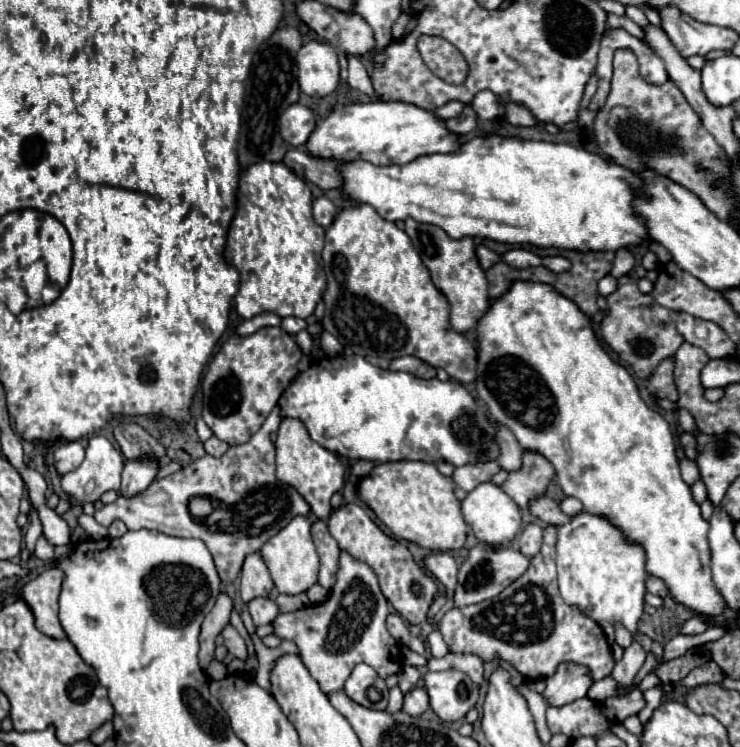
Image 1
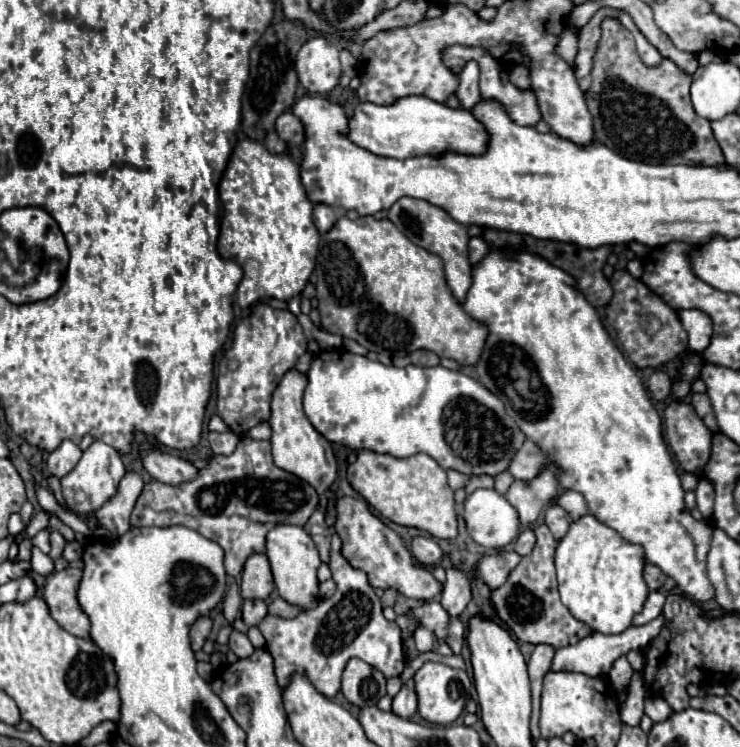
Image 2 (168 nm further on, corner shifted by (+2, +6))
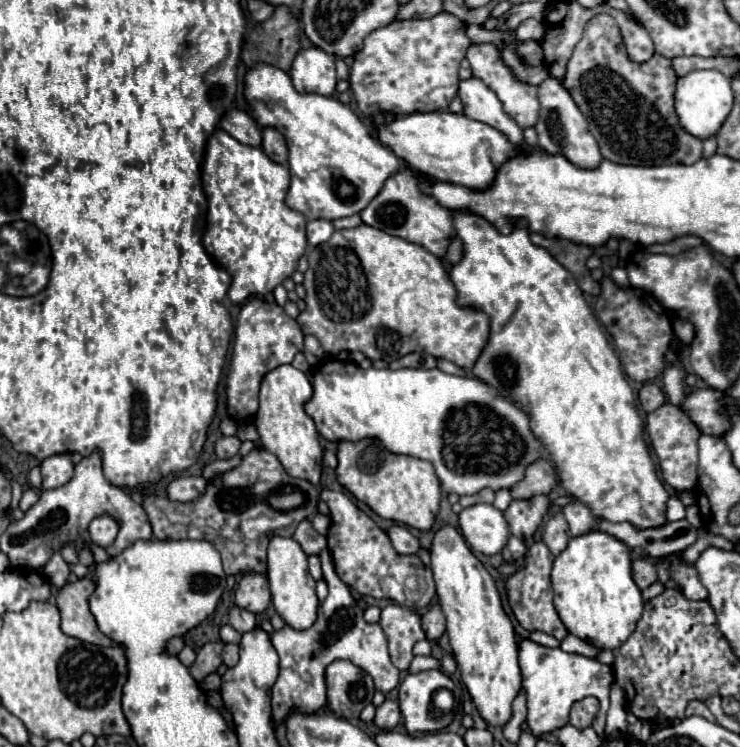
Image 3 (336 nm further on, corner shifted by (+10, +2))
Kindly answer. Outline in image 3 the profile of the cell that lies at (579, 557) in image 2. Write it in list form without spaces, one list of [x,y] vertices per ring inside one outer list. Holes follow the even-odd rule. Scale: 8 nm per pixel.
[[[592,529],[584,535],[570,537],[566,549],[554,559],[550,579],[552,579],[552,589],[554,589],[554,607],[556,607],[562,623],[566,625],[566,629],[572,635],[576,635],[584,641],[590,641],[592,645],[598,645],[602,649],[614,651],[636,629],[636,623],[644,609],[644,601],[642,601],[640,589],[636,587],[636,583],[632,579],[632,551],[620,539],[608,535],[600,529]]]

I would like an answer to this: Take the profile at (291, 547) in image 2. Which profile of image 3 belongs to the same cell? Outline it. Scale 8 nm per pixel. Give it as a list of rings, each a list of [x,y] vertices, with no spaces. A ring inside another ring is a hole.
[[[272,535],[268,543],[268,581],[270,593],[276,613],[290,625],[292,629],[308,629],[314,623],[318,597],[316,597],[316,581],[308,573],[308,555],[302,551],[300,543],[292,537]]]

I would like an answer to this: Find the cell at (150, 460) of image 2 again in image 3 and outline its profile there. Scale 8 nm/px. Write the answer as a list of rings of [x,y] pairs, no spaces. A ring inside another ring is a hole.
[[[176,477],[168,483],[168,499],[170,501],[194,501],[202,495],[202,489],[206,489],[204,477]]]

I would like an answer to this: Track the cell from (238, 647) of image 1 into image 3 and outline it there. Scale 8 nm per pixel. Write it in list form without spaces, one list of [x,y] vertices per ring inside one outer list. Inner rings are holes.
[[[226,643],[222,651],[222,659],[228,667],[234,667],[238,663],[238,645],[236,643]]]

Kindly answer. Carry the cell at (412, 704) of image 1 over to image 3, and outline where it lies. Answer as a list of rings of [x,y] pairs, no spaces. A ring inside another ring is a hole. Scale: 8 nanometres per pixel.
[[[386,699],[378,709],[376,709],[376,717],[374,717],[374,723],[380,727],[380,729],[394,729],[398,723],[400,723],[400,705],[392,699]]]

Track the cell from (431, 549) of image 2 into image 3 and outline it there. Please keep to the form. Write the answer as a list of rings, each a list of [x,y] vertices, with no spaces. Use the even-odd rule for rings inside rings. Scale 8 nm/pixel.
[[[392,527],[388,535],[400,555],[416,555],[420,551],[420,541],[406,527]]]

